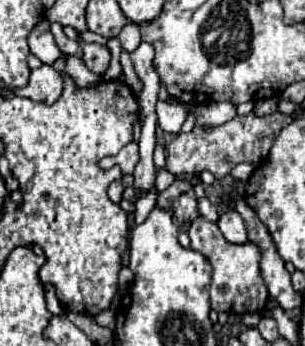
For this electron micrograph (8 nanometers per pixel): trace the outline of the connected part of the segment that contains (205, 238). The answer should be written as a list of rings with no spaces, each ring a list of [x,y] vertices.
[[[201,216],[191,222],[189,228],[191,248],[195,252],[201,252],[209,264],[213,266],[211,276],[211,308],[217,312],[235,312],[235,314],[253,314],[263,312],[269,300],[267,286],[263,284],[263,276],[259,270],[261,264],[261,248],[255,242],[247,244],[231,244],[223,238],[215,222],[203,220]]]

